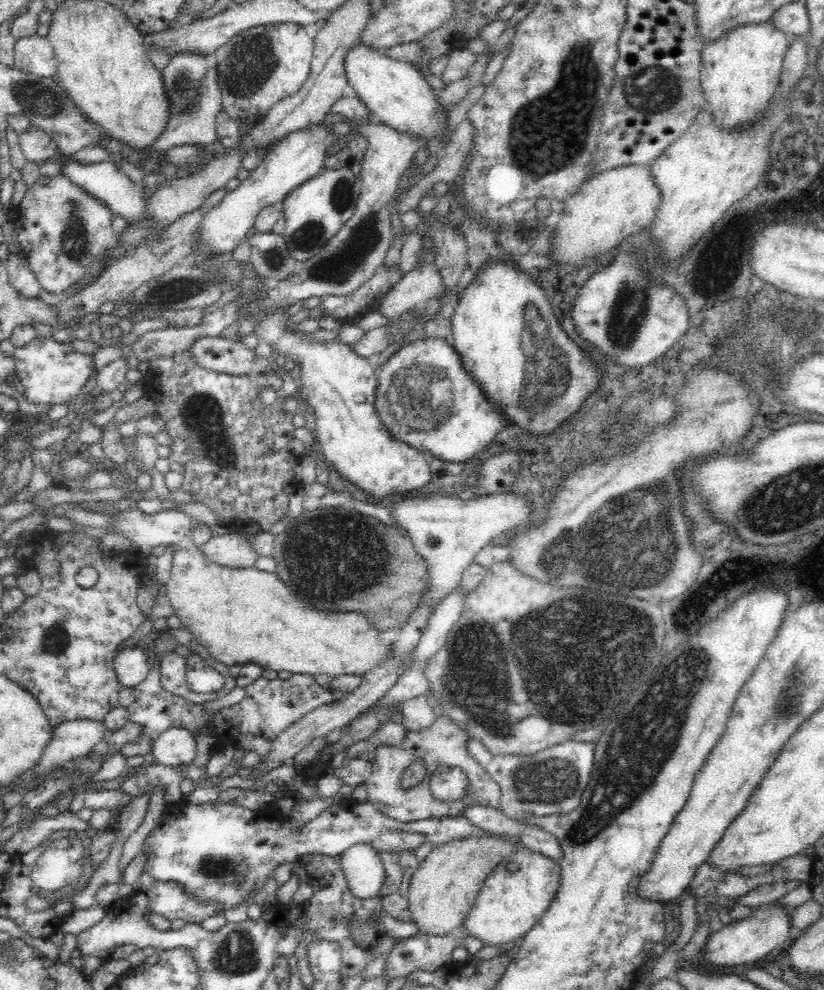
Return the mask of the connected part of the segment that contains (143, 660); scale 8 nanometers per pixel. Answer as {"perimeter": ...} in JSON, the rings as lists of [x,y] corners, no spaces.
{"perimeter":[[[140,645],[118,650],[113,663],[115,675],[123,688],[134,687],[146,680],[151,668],[148,653]]]}

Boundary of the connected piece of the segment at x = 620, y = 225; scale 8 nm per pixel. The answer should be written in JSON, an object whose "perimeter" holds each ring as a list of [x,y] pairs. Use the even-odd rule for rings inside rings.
{"perimeter":[[[632,163],[629,165],[615,166],[611,169],[598,171],[587,181],[582,183],[578,192],[572,194],[564,200],[564,209],[556,224],[556,234],[552,238],[552,259],[556,263],[572,263],[576,267],[581,267],[594,257],[606,254],[614,248],[621,248],[622,244],[632,238],[637,230],[650,227],[656,218],[658,206],[662,202],[662,191],[654,179],[654,173],[650,171],[651,165]]]}

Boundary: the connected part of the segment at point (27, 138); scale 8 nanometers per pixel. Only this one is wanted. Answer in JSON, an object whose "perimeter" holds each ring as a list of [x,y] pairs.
{"perimeter":[[[33,125],[19,135],[19,146],[26,161],[38,166],[59,152],[56,141],[48,133]]]}

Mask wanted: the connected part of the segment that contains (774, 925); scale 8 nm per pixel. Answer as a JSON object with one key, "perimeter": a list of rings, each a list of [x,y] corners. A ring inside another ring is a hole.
{"perimeter":[[[778,903],[760,904],[760,906],[754,908],[750,916],[743,919],[734,919],[732,922],[724,924],[719,931],[712,933],[708,938],[708,944],[704,946],[704,956],[702,958],[710,964],[716,964],[716,966],[757,965],[767,959],[770,953],[783,945],[786,940],[789,940],[792,935],[792,925],[790,924],[792,924],[791,911],[788,908]]]}

